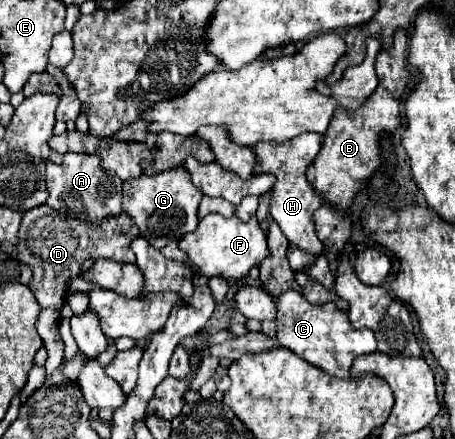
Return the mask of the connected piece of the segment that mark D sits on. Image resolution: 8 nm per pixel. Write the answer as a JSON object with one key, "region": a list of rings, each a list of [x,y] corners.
{"region":[[[41,204],[29,212],[23,214],[23,222],[19,228],[19,244],[17,244],[17,258],[31,266],[33,270],[33,282],[29,288],[33,290],[37,302],[41,304],[41,314],[37,320],[37,332],[43,338],[43,346],[49,352],[49,358],[45,362],[47,376],[53,374],[53,370],[63,362],[63,340],[59,336],[59,316],[63,308],[63,298],[67,296],[67,284],[71,278],[79,274],[79,266],[87,258],[111,258],[117,262],[133,262],[135,254],[129,246],[131,238],[137,236],[137,224],[129,214],[121,212],[117,216],[105,218],[101,224],[83,222],[79,218],[71,218],[67,214],[61,214],[47,204]]]}

